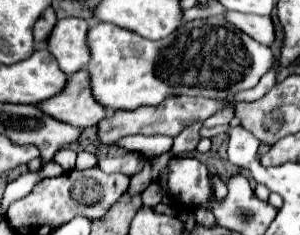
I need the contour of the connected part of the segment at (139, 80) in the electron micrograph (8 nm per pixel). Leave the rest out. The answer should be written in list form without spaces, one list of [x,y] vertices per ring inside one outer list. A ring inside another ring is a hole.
[[[205,18],[205,20],[193,20],[185,22],[175,34],[163,38],[163,40],[145,40],[139,34],[131,30],[123,30],[109,22],[95,24],[89,34],[87,42],[91,48],[91,62],[87,70],[91,72],[91,86],[93,96],[97,102],[101,102],[109,110],[133,110],[147,104],[159,104],[169,96],[207,96],[207,98],[227,98],[241,90],[255,88],[259,78],[269,72],[273,66],[277,66],[277,60],[271,52],[271,48],[255,42],[251,36],[243,34],[241,30],[235,30],[225,18]]]

